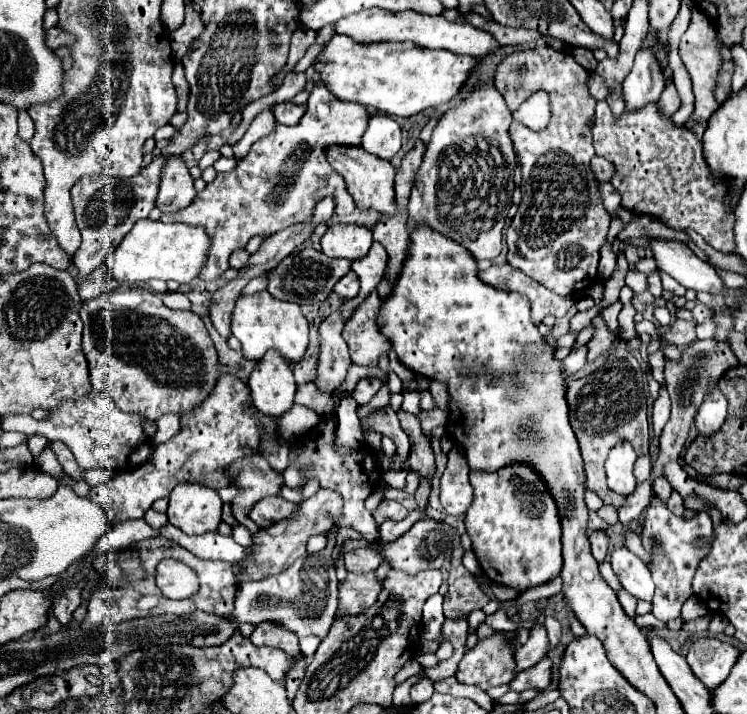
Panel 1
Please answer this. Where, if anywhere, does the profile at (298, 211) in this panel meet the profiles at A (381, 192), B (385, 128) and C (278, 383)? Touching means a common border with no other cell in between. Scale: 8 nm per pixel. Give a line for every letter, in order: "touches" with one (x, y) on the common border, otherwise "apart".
A: touches (338, 172)
B: touches (365, 130)
C: apart

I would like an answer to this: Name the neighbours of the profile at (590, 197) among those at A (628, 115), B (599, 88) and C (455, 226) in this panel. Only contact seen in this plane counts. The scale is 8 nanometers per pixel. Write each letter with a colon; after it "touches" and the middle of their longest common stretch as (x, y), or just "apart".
A: touches (592, 143)
B: touches (588, 89)
C: touches (502, 96)

